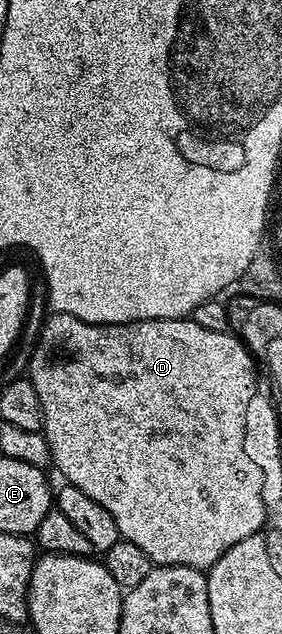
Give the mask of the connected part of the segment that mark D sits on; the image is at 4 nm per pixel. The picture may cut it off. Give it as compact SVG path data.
M53 313L46 319L45 326L41 329L41 338L38 339L37 346L34 347L33 354L29 357L27 376L35 387L35 392L39 394L39 407L43 411L41 432L45 434L47 439L52 468L57 468L65 476L64 480L68 484L79 487L79 491L84 491L90 499L95 499L95 503L99 503L102 507L107 507L107 511L111 514L111 519L115 519L115 527L119 527L121 540L135 543L135 547L139 547L144 551L153 560L154 565L182 565L183 567L195 567L196 569L207 571L228 549L235 547L235 543L239 543L243 539L258 533L258 525L262 520L261 497L257 497L257 493L261 493L261 477L257 477L257 469L253 469L253 465L249 465L249 461L245 461L245 453L241 453L241 417L245 417L245 401L249 401L249 385L259 384L259 377L257 374L253 374L253 369L255 370L255 362L249 350L241 344L240 337L232 332L207 331L204 327L199 327L199 323L195 323L192 319L132 321L126 325L92 325L91 323L83 323L83 319L75 319L75 315Z

